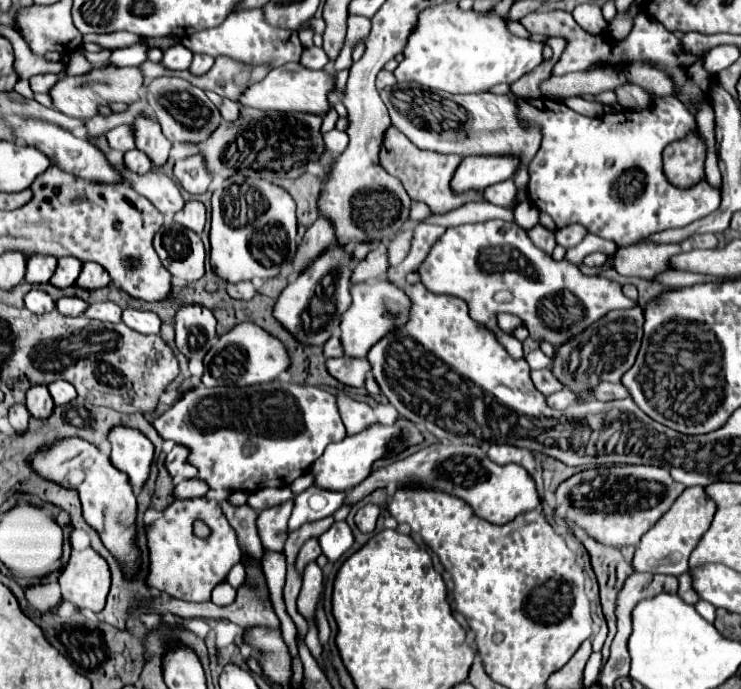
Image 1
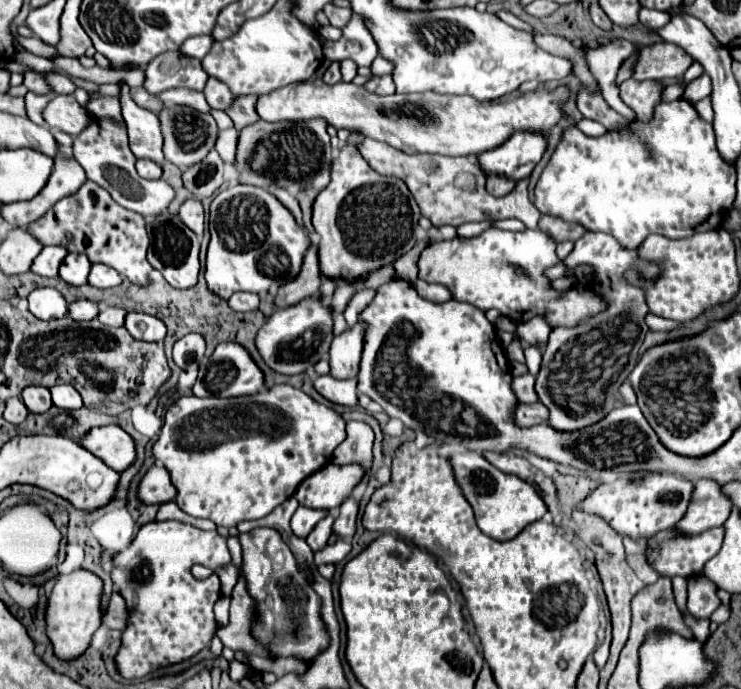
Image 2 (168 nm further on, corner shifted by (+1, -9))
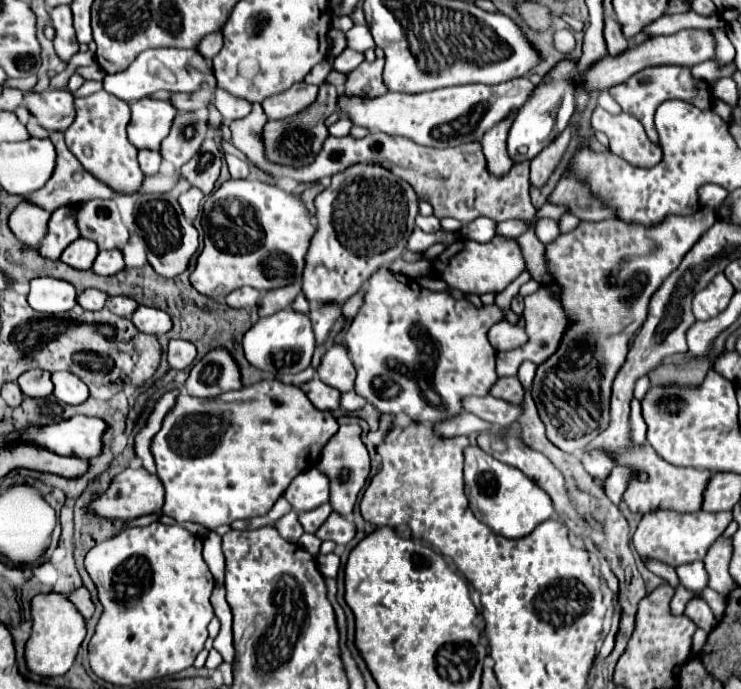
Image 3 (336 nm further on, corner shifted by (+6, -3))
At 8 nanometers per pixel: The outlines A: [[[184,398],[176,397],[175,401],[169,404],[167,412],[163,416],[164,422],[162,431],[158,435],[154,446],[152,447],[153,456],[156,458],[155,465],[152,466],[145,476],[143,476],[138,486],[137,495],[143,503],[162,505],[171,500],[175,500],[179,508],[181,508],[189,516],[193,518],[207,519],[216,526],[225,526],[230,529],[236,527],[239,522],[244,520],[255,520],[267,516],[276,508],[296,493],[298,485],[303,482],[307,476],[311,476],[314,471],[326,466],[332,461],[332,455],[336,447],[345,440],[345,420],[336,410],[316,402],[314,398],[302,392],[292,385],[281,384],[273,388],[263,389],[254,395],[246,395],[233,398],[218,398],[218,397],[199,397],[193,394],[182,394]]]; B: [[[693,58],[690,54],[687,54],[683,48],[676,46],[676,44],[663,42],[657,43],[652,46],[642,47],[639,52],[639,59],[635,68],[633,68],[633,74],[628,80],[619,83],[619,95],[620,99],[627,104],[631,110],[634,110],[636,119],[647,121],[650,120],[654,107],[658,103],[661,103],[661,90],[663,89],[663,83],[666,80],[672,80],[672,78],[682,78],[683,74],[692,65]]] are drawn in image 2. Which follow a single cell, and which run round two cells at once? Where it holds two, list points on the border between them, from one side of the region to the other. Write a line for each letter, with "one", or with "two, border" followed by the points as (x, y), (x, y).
A: two, border (155, 465), (161, 464), (169, 473), (170, 481), (177, 492), (175, 499)
B: two, border (631, 77), (639, 80), (658, 80), (662, 84)

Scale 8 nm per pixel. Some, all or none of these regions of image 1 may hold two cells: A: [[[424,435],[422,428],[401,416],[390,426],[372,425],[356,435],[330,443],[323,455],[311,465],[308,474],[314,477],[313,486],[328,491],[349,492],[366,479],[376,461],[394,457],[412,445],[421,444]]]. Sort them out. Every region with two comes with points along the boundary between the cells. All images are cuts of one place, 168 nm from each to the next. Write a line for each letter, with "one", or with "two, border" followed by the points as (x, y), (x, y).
A: one

